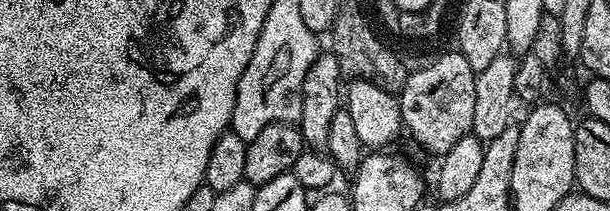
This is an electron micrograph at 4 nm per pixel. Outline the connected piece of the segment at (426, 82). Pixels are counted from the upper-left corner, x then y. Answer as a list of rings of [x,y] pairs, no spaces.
[[[458,52],[440,54],[421,70],[413,69],[398,95],[403,129],[407,133],[409,130],[417,144],[435,156],[450,152],[462,136],[472,133],[475,83],[476,71],[466,64],[466,56]]]

